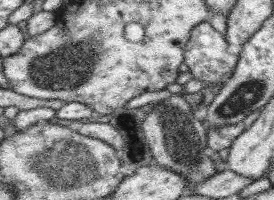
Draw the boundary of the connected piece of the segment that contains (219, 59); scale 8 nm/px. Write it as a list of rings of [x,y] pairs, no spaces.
[[[209,21],[198,23],[190,33],[184,48],[184,63],[193,79],[203,81],[205,86],[222,83],[224,75],[235,71],[238,59],[227,53],[229,43]]]

